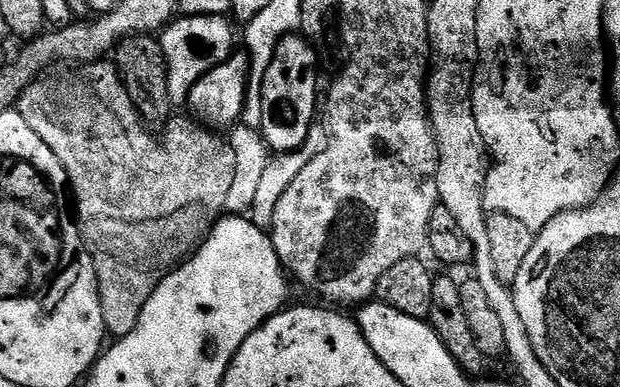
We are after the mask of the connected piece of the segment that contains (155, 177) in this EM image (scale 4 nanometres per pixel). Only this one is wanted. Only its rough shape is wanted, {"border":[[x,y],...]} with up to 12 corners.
{"border":[[110,62],[17,109],[65,169],[103,325],[227,211],[237,153],[191,117],[150,135]]}

